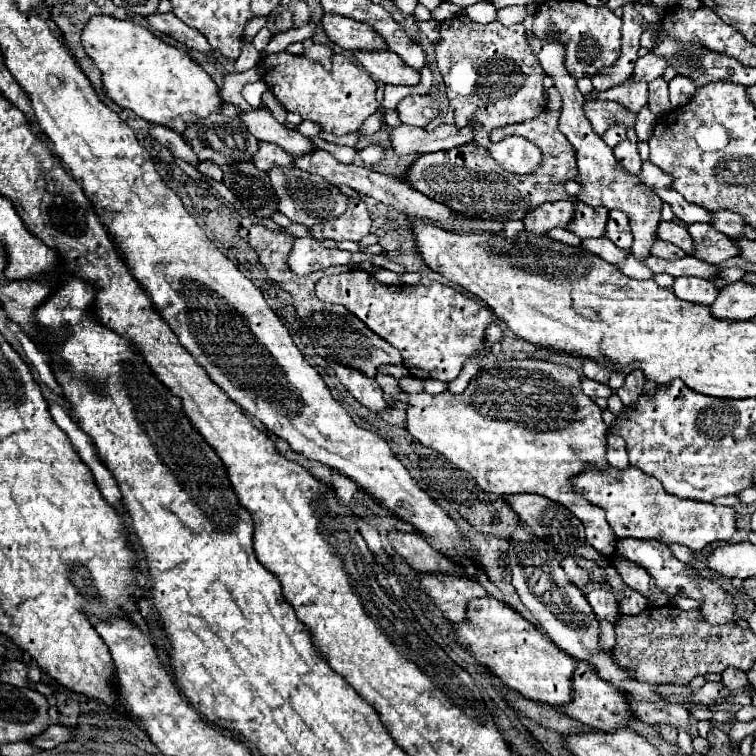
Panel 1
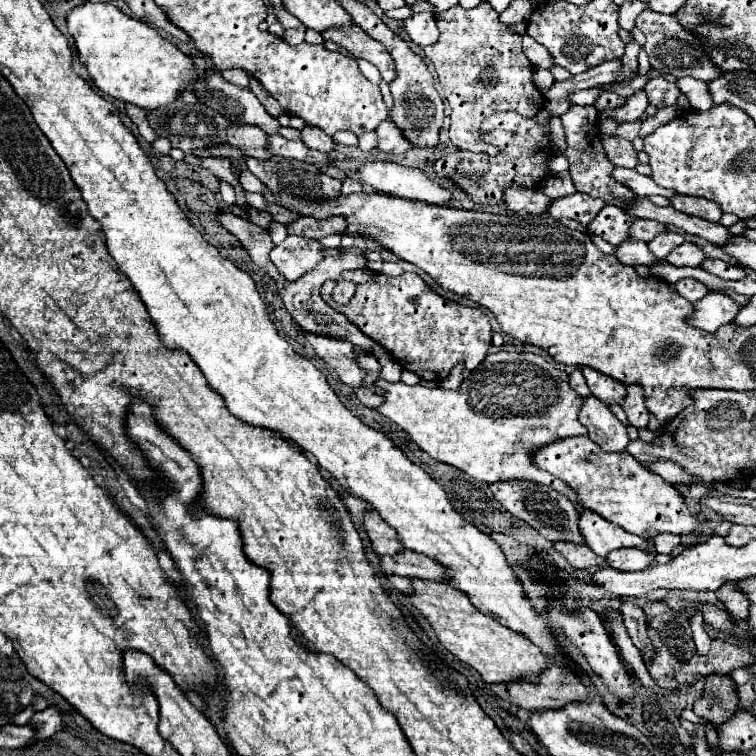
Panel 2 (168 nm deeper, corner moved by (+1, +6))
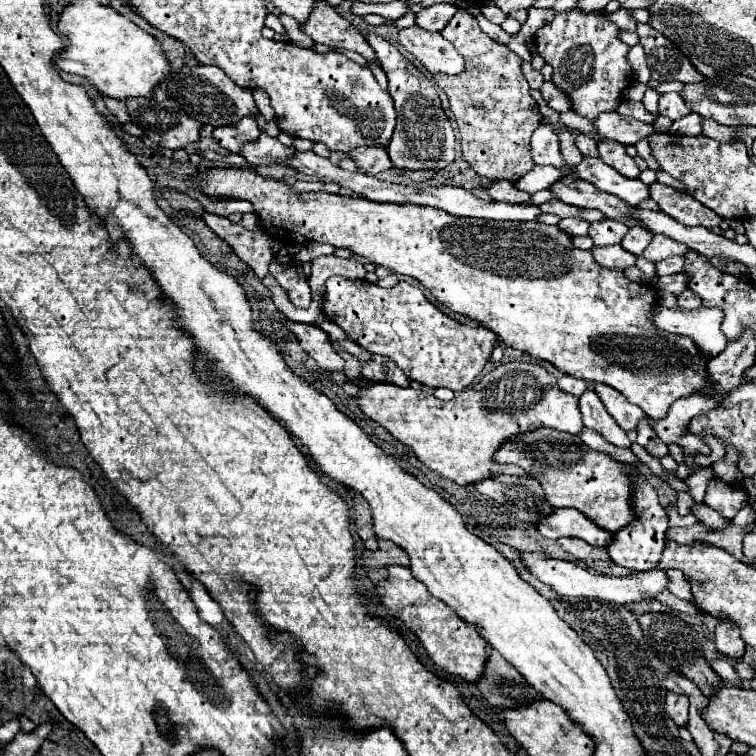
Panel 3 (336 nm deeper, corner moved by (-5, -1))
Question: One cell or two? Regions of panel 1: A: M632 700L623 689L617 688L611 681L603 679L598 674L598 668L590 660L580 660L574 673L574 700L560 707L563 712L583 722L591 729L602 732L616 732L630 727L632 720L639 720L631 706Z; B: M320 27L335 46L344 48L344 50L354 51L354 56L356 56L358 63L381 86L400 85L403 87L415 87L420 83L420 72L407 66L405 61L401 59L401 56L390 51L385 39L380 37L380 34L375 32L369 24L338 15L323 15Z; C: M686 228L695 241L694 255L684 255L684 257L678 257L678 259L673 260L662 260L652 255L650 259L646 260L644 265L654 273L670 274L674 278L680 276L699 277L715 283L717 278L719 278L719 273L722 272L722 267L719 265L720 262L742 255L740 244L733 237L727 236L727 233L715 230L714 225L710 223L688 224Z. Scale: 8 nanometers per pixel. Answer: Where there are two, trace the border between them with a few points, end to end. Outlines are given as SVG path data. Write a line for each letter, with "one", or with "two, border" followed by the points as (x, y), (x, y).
A: one
B: two, border (389, 50), (371, 51), (354, 51)
C: two, border (693, 255), (700, 259), (710, 260), (718, 265)

